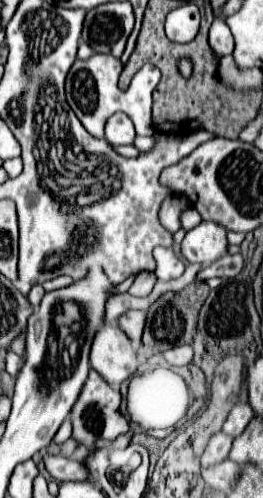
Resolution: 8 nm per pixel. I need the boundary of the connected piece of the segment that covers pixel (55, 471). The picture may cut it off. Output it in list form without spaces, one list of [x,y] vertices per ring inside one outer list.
[[[43,454],[43,462],[49,470],[49,474],[61,482],[79,482],[79,480],[89,480],[87,474],[87,466],[83,466],[83,462],[73,460],[73,458],[65,458],[65,456],[49,456]]]

